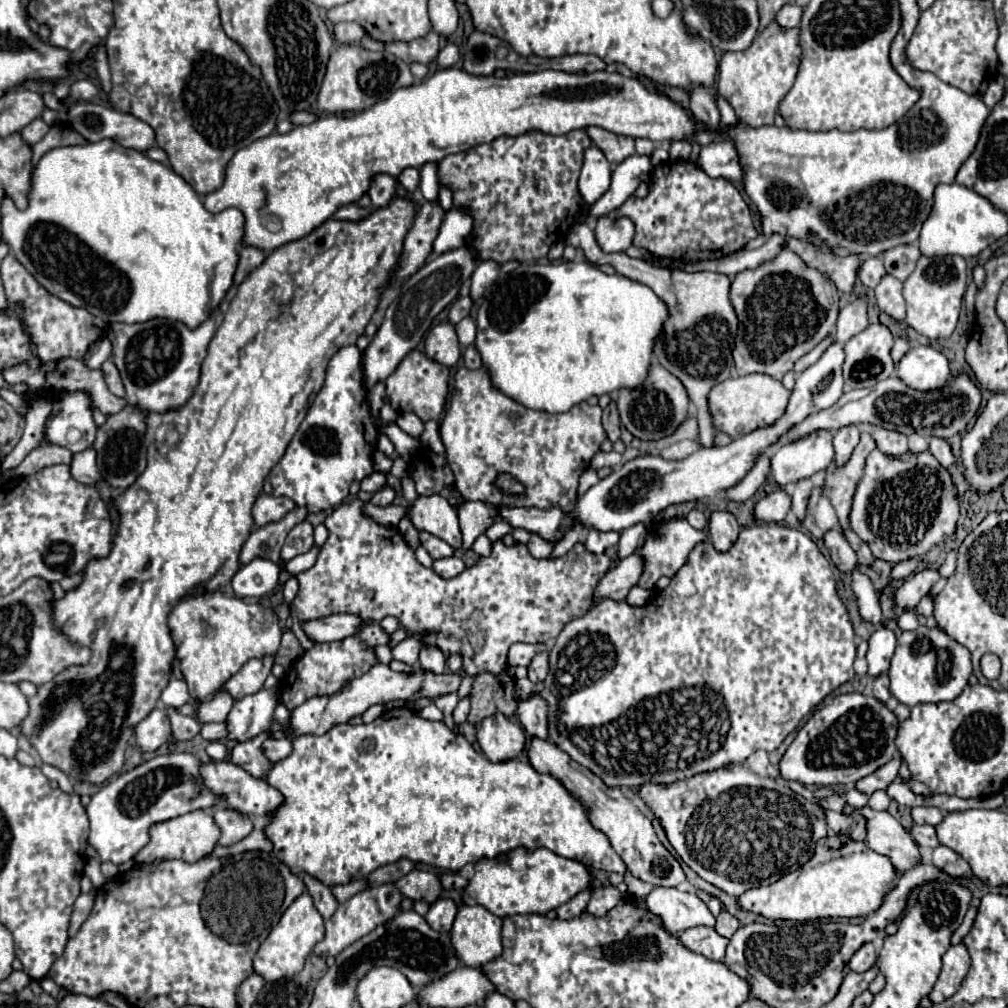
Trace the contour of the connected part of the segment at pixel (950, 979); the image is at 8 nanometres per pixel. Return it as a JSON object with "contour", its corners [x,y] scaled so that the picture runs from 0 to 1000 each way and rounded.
{"contour":[[[954,935],[942,938],[935,950],[935,964],[931,968],[931,974],[927,976],[927,982],[923,984],[923,992],[929,996],[942,990],[950,982],[956,968],[960,966],[960,960],[962,960],[960,940]]]}

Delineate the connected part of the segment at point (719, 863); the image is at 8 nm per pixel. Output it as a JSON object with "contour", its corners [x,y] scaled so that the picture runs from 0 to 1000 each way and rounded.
{"contour":[[[722,758],[722,760],[714,762],[714,764],[694,766],[694,768],[687,770],[687,772],[679,772],[679,774],[675,774],[675,776],[667,776],[667,778],[649,778],[649,776],[639,776],[639,778],[635,778],[635,780],[631,782],[631,790],[633,790],[633,792],[635,792],[635,794],[645,802],[647,810],[655,813],[655,817],[657,817],[661,829],[663,829],[663,835],[671,841],[673,849],[675,849],[675,851],[677,851],[677,853],[679,853],[679,855],[681,855],[681,857],[683,857],[683,859],[685,859],[685,861],[687,861],[694,871],[698,871],[700,875],[712,879],[714,883],[718,883],[718,885],[724,887],[724,889],[738,887],[738,885],[744,883],[744,881],[762,879],[762,877],[774,873],[776,869],[784,867],[786,863],[792,863],[792,861],[798,859],[798,857],[806,851],[806,847],[810,845],[810,835],[812,835],[813,831],[819,831],[819,829],[821,829],[819,808],[817,808],[817,804],[815,804],[813,800],[802,796],[800,792],[796,792],[794,788],[786,786],[784,782],[780,782],[778,778],[774,778],[774,776],[770,776],[770,774],[766,774],[766,772],[756,772],[756,770],[748,768],[746,764],[742,764],[742,762],[736,760],[736,758]]]}

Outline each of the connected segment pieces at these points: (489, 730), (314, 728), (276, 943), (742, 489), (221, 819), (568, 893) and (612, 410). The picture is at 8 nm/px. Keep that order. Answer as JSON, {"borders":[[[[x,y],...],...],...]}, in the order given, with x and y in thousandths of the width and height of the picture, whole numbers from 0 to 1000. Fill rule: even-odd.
{"borders":[[[[500,708],[480,712],[480,716],[476,716],[476,720],[472,722],[472,732],[478,746],[488,756],[510,752],[520,744],[522,738],[518,722],[506,712],[500,712]]],[[[375,659],[369,665],[365,665],[361,671],[345,677],[345,681],[337,683],[329,690],[317,690],[317,692],[308,692],[300,700],[292,702],[288,706],[288,716],[286,720],[278,716],[270,716],[266,722],[268,732],[286,732],[286,726],[290,726],[290,732],[296,732],[298,728],[323,728],[329,720],[333,718],[343,718],[351,710],[359,710],[367,700],[371,698],[383,698],[389,694],[407,694],[407,692],[419,692],[419,690],[438,690],[444,687],[452,687],[456,681],[456,669],[452,667],[440,667],[440,669],[427,669],[413,665],[411,669],[395,669],[389,667],[387,661]]],[[[302,885],[294,895],[280,907],[276,919],[270,921],[266,931],[258,937],[252,948],[252,966],[258,966],[264,974],[274,974],[274,970],[288,970],[302,960],[304,950],[308,948],[313,935],[321,931],[321,913],[310,897],[310,891]]],[[[758,448],[754,450],[754,454],[750,454],[750,462],[746,462],[746,466],[730,482],[726,482],[726,486],[718,486],[720,494],[726,498],[738,498],[746,494],[746,490],[758,480],[762,462],[764,462],[764,452]]],[[[222,800],[212,802],[212,813],[220,823],[220,829],[216,835],[218,839],[230,839],[230,837],[238,835],[252,821],[248,810],[238,808],[236,804],[230,804],[230,802],[222,802]]],[[[514,841],[504,851],[480,851],[472,857],[472,867],[460,885],[460,897],[476,897],[496,911],[508,907],[542,907],[567,893],[575,883],[587,881],[587,873],[585,863],[575,853],[554,849],[544,841],[530,845]]],[[[605,399],[605,401],[599,405],[597,423],[599,423],[601,433],[605,435],[605,438],[611,438],[611,437],[615,435],[615,413],[613,413],[613,407],[611,407],[611,401],[609,401],[609,399]]]]}

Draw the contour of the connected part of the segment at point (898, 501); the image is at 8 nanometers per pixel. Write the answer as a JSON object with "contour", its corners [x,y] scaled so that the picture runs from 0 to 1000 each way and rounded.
{"contour":[[[871,444],[859,454],[857,472],[851,478],[845,506],[843,506],[843,522],[845,526],[863,542],[865,550],[879,558],[895,558],[901,554],[917,552],[927,540],[933,540],[938,532],[946,530],[950,516],[950,488],[944,480],[940,466],[923,450],[897,450],[893,454],[885,454],[875,450]]]}

